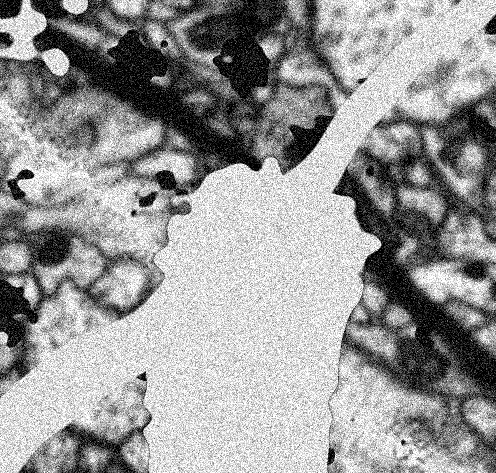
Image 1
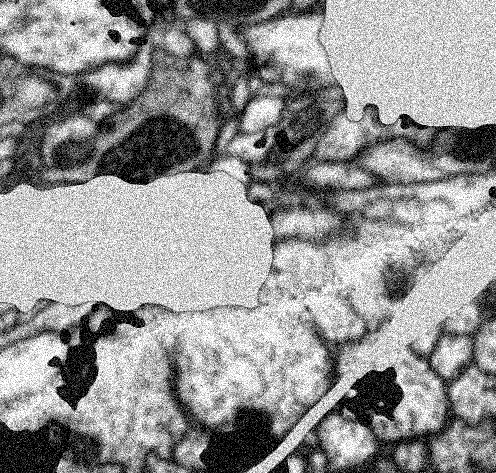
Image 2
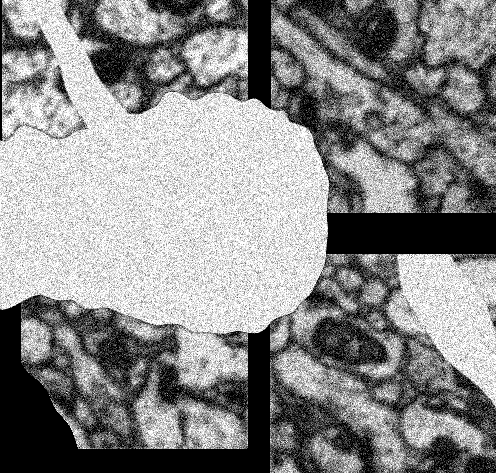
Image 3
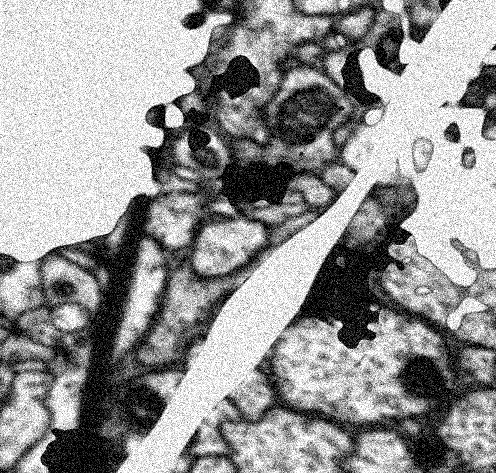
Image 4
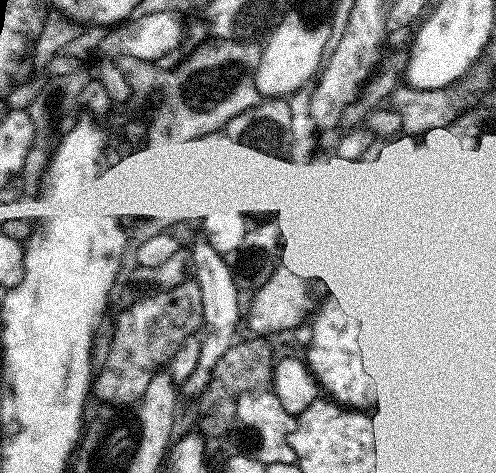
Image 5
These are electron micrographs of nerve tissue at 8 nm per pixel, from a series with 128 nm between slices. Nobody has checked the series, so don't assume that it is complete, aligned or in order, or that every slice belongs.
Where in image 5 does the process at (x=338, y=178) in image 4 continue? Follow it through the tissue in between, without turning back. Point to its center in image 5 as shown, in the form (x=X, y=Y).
(x=383, y=123)

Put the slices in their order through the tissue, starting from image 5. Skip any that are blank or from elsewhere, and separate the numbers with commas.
5, 2, 1, 3, 4

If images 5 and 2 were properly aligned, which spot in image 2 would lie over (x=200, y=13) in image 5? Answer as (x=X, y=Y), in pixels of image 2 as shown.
(x=79, y=114)

